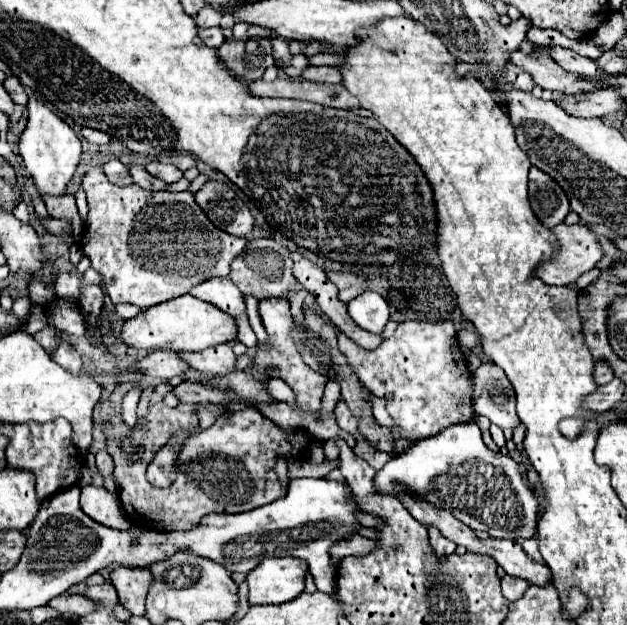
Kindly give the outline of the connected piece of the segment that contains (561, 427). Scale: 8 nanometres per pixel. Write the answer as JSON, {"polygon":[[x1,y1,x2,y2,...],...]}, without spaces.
{"polygon":[[562,419,558,423,558,431,566,439,576,439,584,431,584,419]]}

